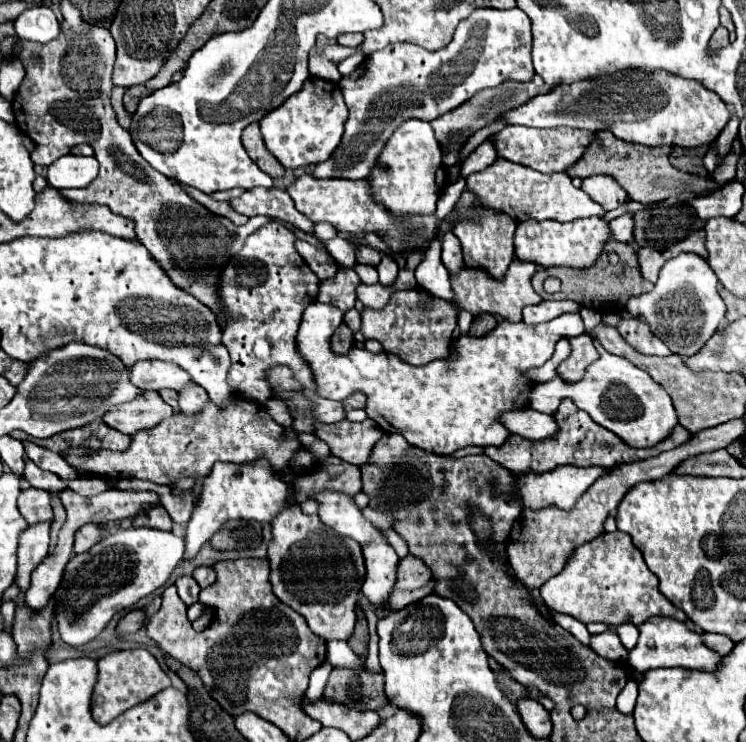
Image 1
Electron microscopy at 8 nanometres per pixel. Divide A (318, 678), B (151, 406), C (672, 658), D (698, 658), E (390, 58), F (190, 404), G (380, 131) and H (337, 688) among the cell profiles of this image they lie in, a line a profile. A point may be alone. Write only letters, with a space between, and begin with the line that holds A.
A
B
C D
E G
F
H

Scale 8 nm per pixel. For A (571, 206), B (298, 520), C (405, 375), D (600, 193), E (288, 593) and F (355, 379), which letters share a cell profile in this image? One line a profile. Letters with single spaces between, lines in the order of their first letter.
A
B E
C F
D

